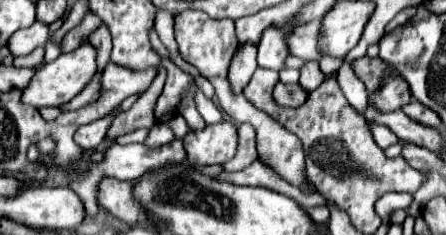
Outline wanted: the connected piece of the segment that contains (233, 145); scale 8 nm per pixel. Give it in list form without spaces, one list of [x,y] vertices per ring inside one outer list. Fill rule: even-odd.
[[[231,121],[207,125],[203,131],[191,131],[185,135],[183,145],[187,159],[193,165],[221,165],[235,157],[239,135]]]

